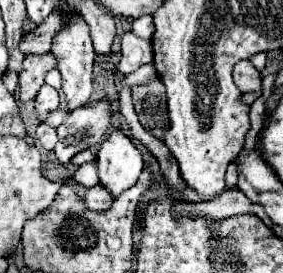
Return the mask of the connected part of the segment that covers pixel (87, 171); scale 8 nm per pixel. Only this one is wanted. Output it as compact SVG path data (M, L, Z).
M85 163L85 165L81 165L79 169L77 169L77 173L75 173L75 177L73 177L79 185L83 185L83 187L93 187L93 185L97 185L99 183L99 179L97 179L97 165L95 163Z

